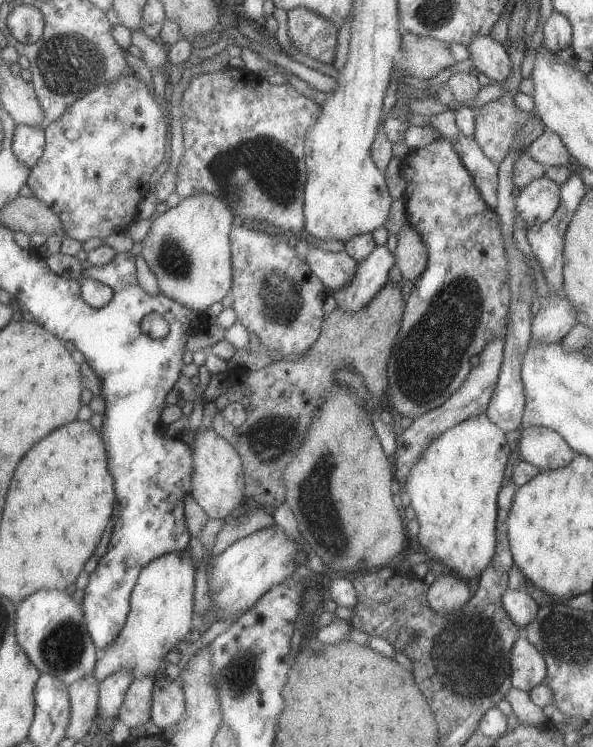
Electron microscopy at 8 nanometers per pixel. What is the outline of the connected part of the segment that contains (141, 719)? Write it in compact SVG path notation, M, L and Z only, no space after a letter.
M144 677L134 679L128 687L119 719L129 728L146 724L150 720L154 683L153 678Z

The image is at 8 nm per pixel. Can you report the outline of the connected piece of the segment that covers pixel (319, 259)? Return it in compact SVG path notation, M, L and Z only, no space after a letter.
M313 245L309 248L306 262L328 291L333 293L342 290L354 278L358 263L345 250L331 253Z

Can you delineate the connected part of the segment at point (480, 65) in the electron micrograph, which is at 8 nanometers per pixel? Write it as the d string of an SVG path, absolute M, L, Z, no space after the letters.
M490 35L474 37L467 49L480 73L484 73L496 83L503 83L509 78L511 62L507 49Z

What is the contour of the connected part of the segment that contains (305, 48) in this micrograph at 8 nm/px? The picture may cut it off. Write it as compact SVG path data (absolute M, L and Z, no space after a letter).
M306 7L291 9L287 17L289 37L295 47L320 62L333 64L338 48L338 26Z

